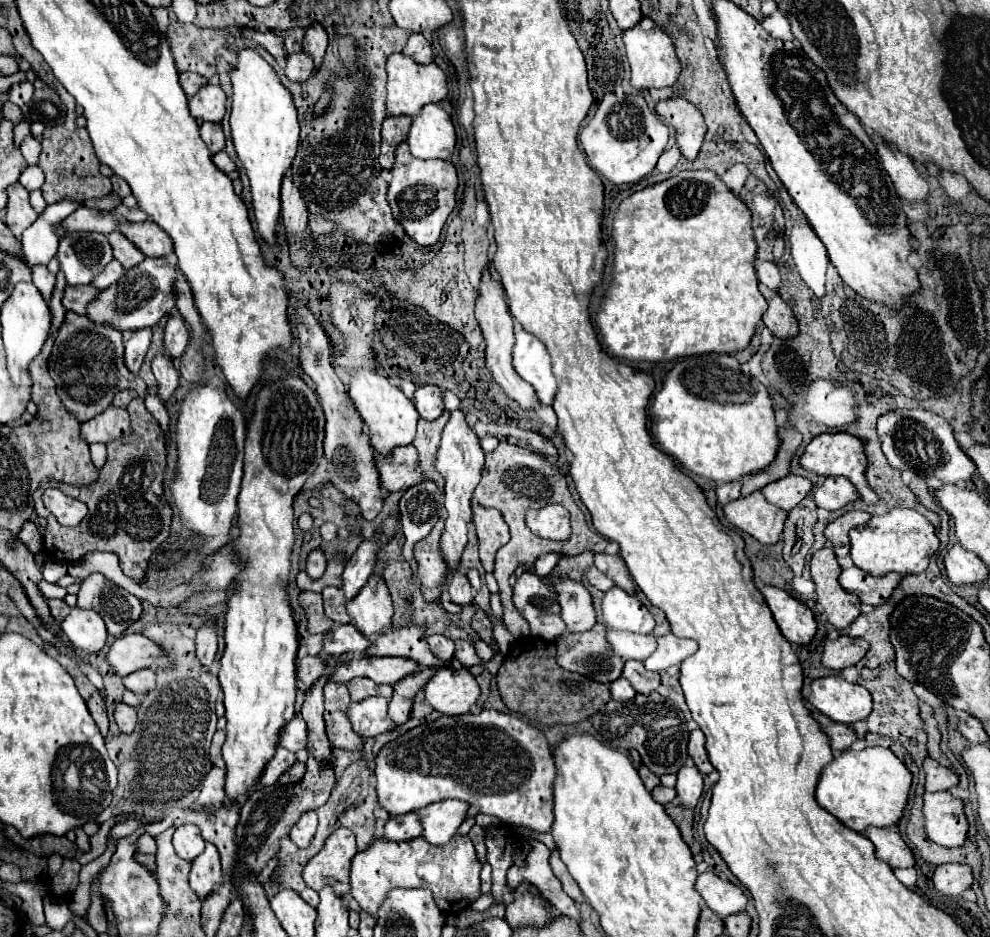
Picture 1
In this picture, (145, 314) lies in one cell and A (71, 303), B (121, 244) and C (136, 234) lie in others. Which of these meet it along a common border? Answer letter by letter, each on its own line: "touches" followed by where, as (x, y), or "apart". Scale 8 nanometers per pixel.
A: touches (90, 301)
B: touches (136, 265)
C: touches (158, 257)

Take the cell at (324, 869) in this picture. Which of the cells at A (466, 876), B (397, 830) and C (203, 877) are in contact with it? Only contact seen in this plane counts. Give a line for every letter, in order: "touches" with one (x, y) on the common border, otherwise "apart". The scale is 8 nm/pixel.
A: touches (349, 871)
B: apart
C: apart

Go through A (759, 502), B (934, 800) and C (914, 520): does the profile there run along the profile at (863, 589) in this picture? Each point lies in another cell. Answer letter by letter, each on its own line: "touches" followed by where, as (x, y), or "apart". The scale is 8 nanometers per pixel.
A: apart
B: apart
C: touches (877, 575)

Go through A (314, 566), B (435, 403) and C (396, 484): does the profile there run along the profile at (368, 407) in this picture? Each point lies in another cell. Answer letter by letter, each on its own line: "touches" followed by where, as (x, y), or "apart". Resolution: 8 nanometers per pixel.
A: apart
B: touches (416, 410)
C: touches (392, 449)

